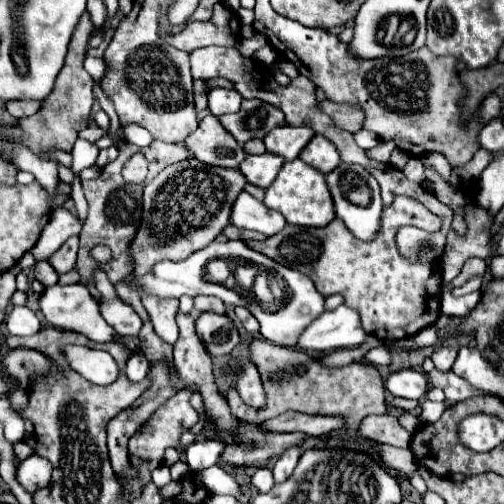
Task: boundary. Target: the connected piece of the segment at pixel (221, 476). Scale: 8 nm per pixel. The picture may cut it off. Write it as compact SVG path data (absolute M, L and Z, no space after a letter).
M209 466L203 470L195 470L195 476L207 486L207 490L211 494L229 494L229 496L239 498L237 480L231 478L229 474L225 474L225 470L221 466Z

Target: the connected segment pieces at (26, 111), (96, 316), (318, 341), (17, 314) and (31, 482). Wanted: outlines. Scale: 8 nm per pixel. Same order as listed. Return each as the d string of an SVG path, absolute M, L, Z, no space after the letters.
M33 100L7 102L7 112L9 112L13 118L17 118L17 120L21 120L21 118L25 118L25 116L35 114L39 108L41 108L41 102L33 102Z
M71 284L71 286L51 286L47 288L41 298L39 298L39 306L41 312L45 316L45 320L61 330L69 330L69 332L77 332L83 334L85 338L89 338L91 342L123 342L123 344L131 351L137 353L140 351L140 340L138 336L119 336L111 326L101 326L105 324L101 318L101 310L99 310L99 302L89 294L89 290L83 284Z
M341 304L331 312L323 312L299 338L299 348L309 352L331 352L339 348L359 346L367 334L361 330L357 310Z
M13 306L13 310L7 314L7 330L15 336L31 336L41 330L41 322L35 312L31 312L27 306Z
M33 454L21 462L21 466L17 468L17 478L23 488L33 494L35 490L41 490L51 482L51 470L51 462Z

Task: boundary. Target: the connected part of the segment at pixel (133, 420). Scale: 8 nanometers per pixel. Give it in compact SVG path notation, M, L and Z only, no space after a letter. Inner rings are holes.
M151 364L149 376L153 378L153 384L149 390L145 390L127 410L119 412L107 426L107 448L109 458L115 474L129 466L129 454L127 454L127 442L137 432L137 428L149 420L149 416L165 402L169 400L177 390L169 386L169 368L167 364Z

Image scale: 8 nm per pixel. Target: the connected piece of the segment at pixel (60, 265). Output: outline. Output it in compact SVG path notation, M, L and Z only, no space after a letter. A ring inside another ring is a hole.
M71 236L55 254L51 254L49 264L55 268L57 274L67 274L69 270L75 268L78 250L79 238L77 238L77 236Z

